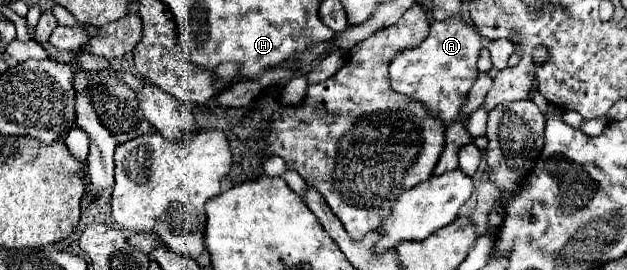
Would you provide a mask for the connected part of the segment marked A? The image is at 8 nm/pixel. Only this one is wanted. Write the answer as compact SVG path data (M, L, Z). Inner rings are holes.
M460 18L444 20L444 22L432 22L430 36L416 48L400 52L392 64L390 64L390 80L392 88L396 92L414 96L416 100L424 102L432 112L444 120L444 124L450 124L458 118L460 106L464 104L464 98L474 84L478 76L476 60L482 50L480 36L476 30L472 30L466 22Z

